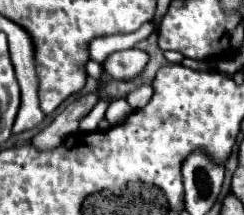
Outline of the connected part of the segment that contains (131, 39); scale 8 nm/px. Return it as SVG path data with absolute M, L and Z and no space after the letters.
M149 21L149 23L145 23L143 27L139 27L137 31L127 33L127 35L99 37L99 39L91 41L91 47L89 47L91 59L95 59L95 61L105 61L111 53L121 51L121 49L127 49L127 47L133 47L135 43L147 39L147 37L153 33L153 29L155 29L155 25L153 25L153 21Z

